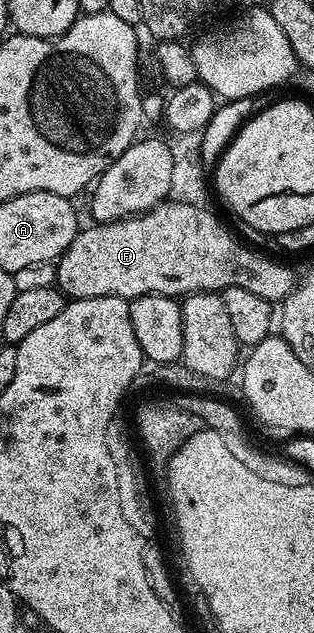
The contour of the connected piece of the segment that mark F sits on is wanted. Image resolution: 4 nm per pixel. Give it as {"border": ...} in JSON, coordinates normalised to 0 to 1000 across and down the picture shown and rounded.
{"border":[[[538,314],[490,324],[471,335],[417,340],[389,348],[344,352],[293,351],[283,360],[258,359],[236,382],[175,412],[175,453],[204,463],[217,474],[312,471],[315,468],[385,468],[411,477],[443,468],[545,468],[583,471],[615,461],[710,463],[720,455],[768,455],[822,464],[869,477],[898,477],[930,463],[949,447],[939,436],[904,417],[838,404],[841,398],[806,395],[736,359],[726,360],[685,341],[685,333],[621,330]]]}

